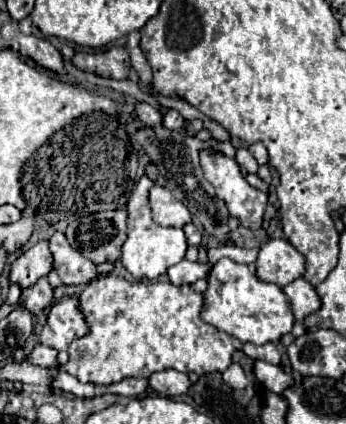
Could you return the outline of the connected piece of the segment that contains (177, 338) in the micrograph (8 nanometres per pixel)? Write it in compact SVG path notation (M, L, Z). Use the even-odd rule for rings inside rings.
M107 274L91 280L79 294L79 310L85 316L89 326L89 334L77 338L69 346L69 360L65 364L57 364L59 370L69 372L79 382L109 386L121 382L125 378L149 378L159 370L179 370L179 372L195 372L197 376L207 372L223 372L231 364L231 356L235 350L241 350L239 340L231 340L229 334L219 332L215 326L203 322L199 318L203 306L203 294L191 290L191 286L171 286L171 282L133 282L123 276Z

